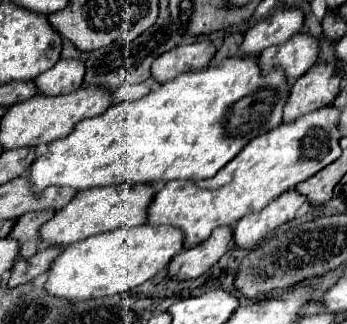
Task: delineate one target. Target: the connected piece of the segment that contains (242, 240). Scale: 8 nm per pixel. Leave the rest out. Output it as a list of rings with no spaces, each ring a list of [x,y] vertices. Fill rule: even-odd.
[[[291,189],[291,191],[285,191],[281,197],[273,199],[263,211],[245,215],[235,227],[235,245],[241,249],[255,247],[257,241],[261,241],[269,231],[291,221],[295,217],[297,209],[305,201],[307,199],[301,193]]]

